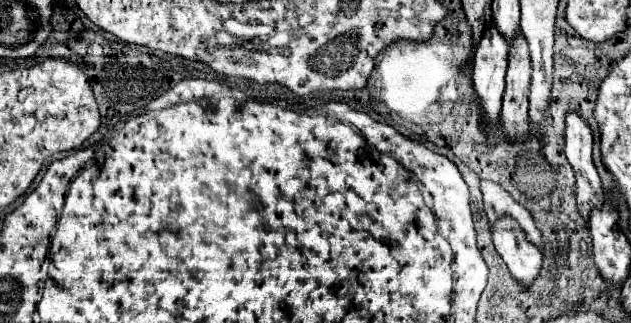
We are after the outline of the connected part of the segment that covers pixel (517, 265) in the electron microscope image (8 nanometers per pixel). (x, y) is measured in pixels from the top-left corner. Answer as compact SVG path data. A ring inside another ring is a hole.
M511 218L499 220L495 226L491 226L491 230L495 250L501 254L511 276L521 286L531 286L531 282L537 280L543 262L539 248L521 234L521 228Z

